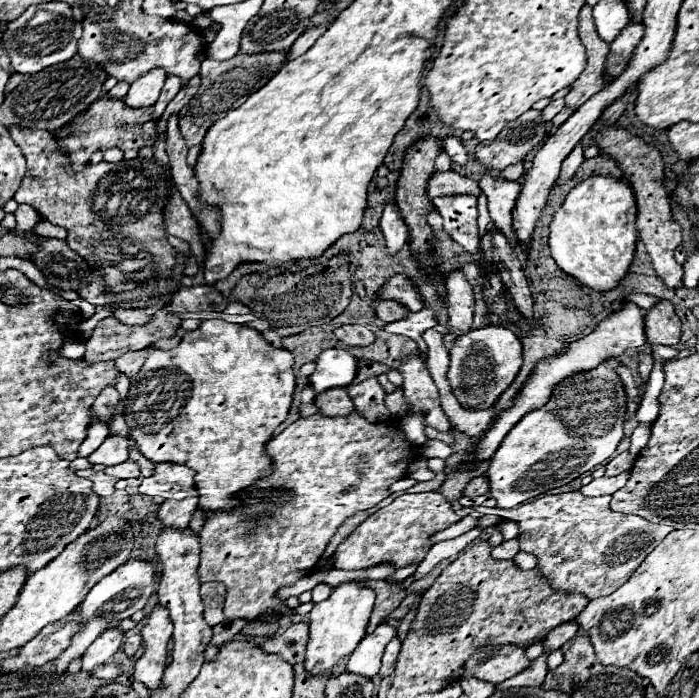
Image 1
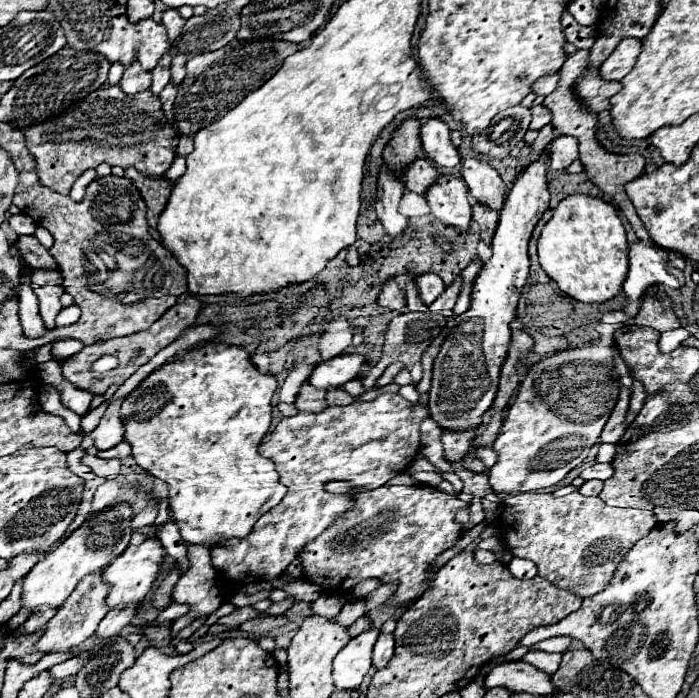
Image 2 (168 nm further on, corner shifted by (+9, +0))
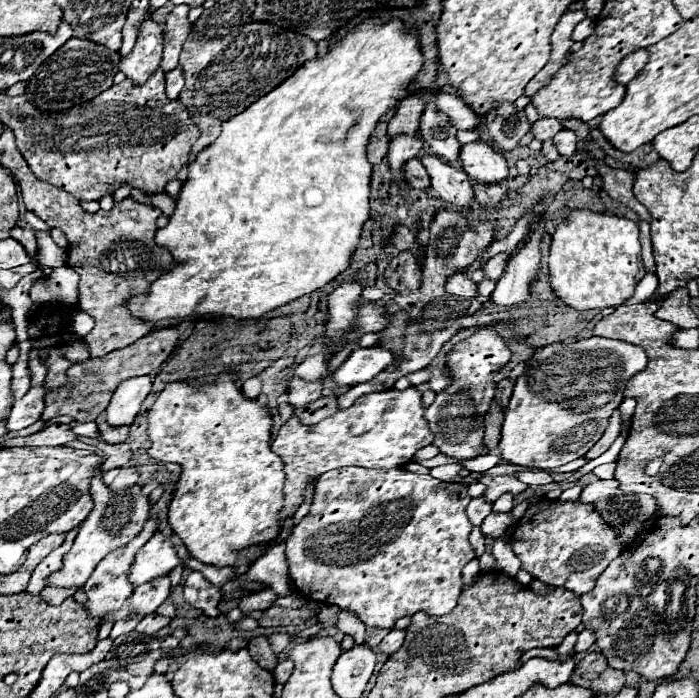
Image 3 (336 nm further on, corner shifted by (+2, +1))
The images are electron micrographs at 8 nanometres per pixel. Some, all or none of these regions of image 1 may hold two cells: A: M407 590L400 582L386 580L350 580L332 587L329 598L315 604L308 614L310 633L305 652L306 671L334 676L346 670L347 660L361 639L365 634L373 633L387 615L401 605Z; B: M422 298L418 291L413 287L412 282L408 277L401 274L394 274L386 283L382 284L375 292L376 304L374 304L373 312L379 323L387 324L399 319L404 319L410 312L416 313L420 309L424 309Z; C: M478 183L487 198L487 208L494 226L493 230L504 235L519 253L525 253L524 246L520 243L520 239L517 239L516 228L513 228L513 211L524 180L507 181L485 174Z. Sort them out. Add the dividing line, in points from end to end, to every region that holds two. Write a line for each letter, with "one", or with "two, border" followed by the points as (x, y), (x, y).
A: two, border (367, 581), (366, 583), (374, 590), (376, 597), (366, 625), (366, 633)
B: two, border (377, 301), (379, 299), (394, 300), (409, 312)
C: one

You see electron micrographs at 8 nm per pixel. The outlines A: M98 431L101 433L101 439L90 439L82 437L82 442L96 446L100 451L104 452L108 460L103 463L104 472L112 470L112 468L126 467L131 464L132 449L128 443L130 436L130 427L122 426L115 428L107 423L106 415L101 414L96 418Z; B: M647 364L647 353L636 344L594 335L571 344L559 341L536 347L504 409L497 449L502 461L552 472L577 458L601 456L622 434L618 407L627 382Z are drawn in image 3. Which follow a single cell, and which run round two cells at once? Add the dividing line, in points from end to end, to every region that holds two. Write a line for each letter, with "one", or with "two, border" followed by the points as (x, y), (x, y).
A: two, border (101, 439), (109, 444), (127, 443)
B: two, border (617, 409), (610, 414), (604, 431), (586, 452), (586, 455)

